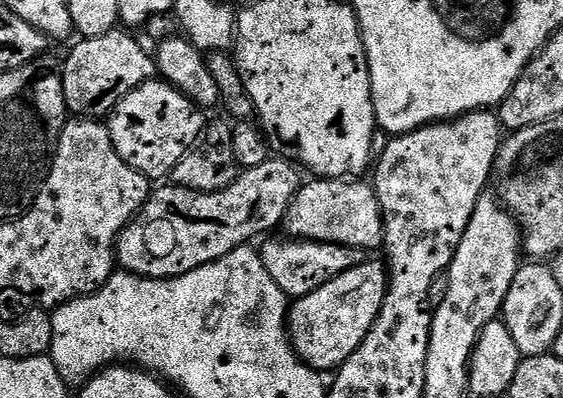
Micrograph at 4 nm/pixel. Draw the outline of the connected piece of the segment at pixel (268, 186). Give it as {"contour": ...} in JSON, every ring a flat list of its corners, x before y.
{"contour":[[271,158,264,162,260,162,260,166,252,166,251,168,239,171,237,178,235,178,227,188,220,190,219,192,193,192,187,188,175,188,173,186,165,186,166,188,155,187,153,191,151,191,150,198,147,200,146,205,134,215,130,225,118,235,118,243,116,245,117,267,121,269,121,271,131,272,137,276,147,276,148,278,156,278,157,280,167,280,173,276,179,276,180,274,188,274,200,266,211,264,220,258,224,258,232,250,249,245,251,243,250,239,252,239,253,236,263,235,262,237,265,237,267,234,270,234,265,234,265,232,272,231,277,224,279,227,279,225,285,221,288,206,292,202,294,195,298,192,298,189,301,188,304,183,303,177,298,177,297,171,299,172,299,169,295,167,291,161,285,158]]}

